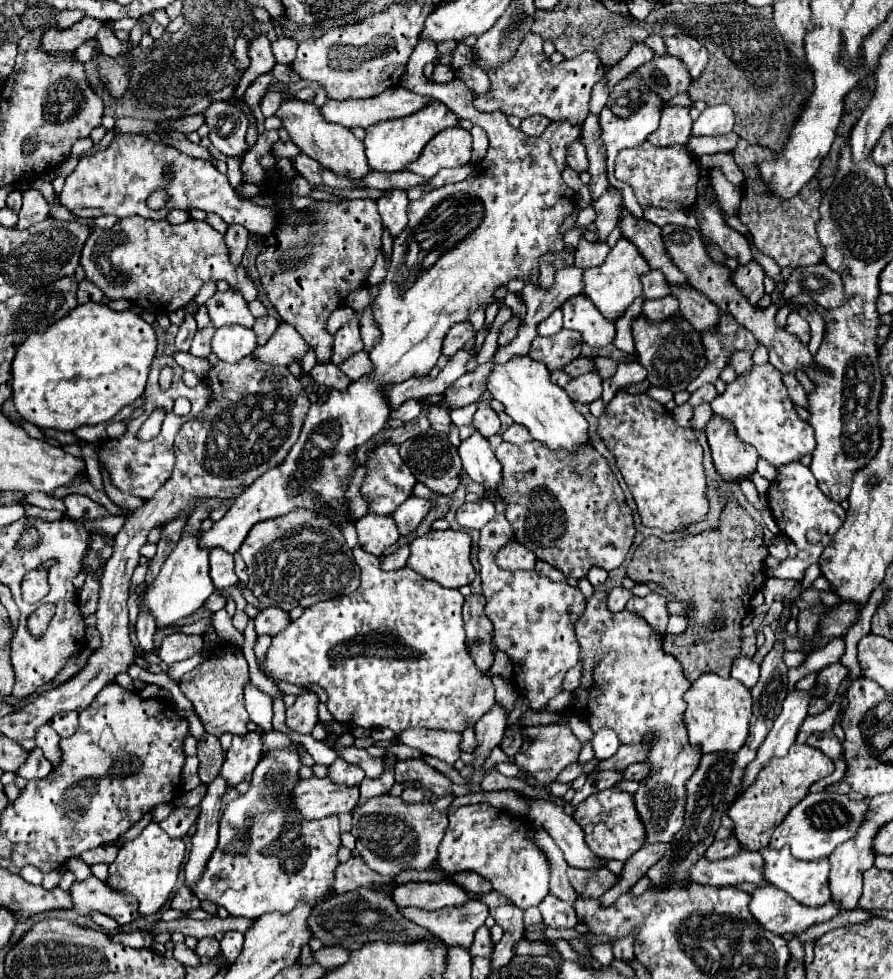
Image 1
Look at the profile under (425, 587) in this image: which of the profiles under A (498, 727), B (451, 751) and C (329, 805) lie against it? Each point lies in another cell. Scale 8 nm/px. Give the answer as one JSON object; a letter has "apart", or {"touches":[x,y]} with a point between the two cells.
{"A":{"touches":[483,714]},"B":{"touches":[430,728]},"C":"apart"}

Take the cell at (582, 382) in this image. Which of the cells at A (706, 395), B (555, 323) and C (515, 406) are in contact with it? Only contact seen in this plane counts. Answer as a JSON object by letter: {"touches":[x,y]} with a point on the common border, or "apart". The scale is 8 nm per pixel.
{"A":"apart","B":"apart","C":{"touches":[568,395]}}

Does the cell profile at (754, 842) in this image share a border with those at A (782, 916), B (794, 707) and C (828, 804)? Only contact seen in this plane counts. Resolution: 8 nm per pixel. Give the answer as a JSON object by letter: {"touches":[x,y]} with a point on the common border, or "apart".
{"A":"apart","B":{"touches":[768,765]},"C":{"touches":[786,815]}}

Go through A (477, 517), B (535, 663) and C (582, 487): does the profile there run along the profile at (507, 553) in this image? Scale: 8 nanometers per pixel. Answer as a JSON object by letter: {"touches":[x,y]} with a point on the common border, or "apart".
{"A":"apart","B":{"touches":[508,569]},"C":{"touches":[526,547]}}

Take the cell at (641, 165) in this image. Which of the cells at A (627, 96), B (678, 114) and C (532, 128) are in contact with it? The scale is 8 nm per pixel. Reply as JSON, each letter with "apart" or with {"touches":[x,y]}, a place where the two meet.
{"A":{"touches":[629,148]},"B":{"touches":[663,146]},"C":"apart"}

